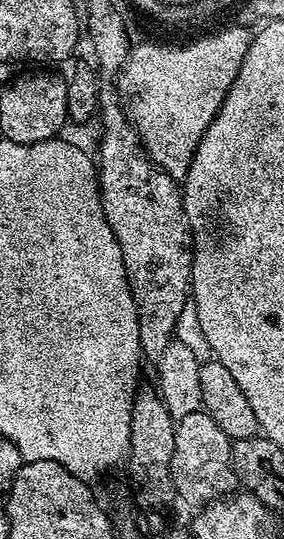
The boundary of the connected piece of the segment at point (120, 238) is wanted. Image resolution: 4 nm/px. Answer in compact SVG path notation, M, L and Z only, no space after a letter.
M104 98L101 103L103 140L99 143L99 155L97 154L99 200L103 203L103 212L109 221L109 229L113 229L113 237L117 237L117 245L121 245L121 257L125 261L129 289L137 305L139 349L142 358L158 361L169 349L177 329L178 317L181 316L181 311L189 300L193 244L189 238L187 217L183 213L180 184L169 178L161 168L156 167L155 162L147 156L130 118L120 104L119 107L113 100L107 98Z

